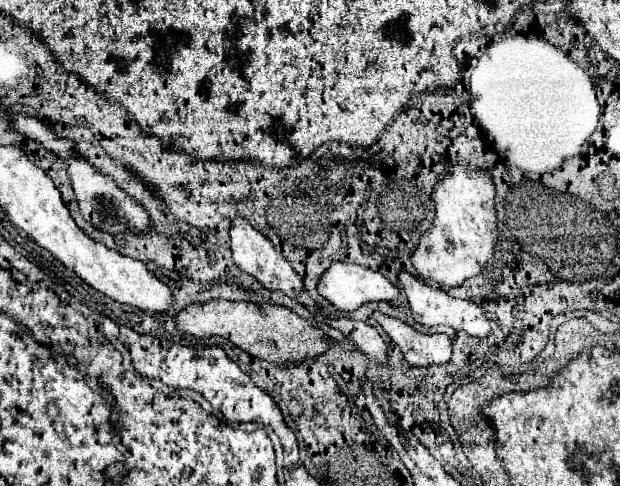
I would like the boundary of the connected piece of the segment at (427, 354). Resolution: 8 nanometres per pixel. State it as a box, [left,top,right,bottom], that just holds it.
[373,312,451,366]

